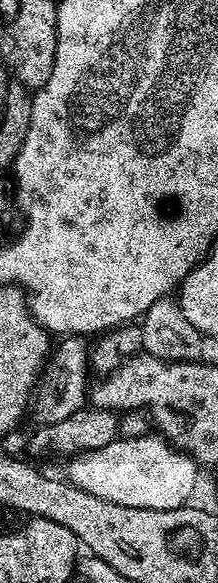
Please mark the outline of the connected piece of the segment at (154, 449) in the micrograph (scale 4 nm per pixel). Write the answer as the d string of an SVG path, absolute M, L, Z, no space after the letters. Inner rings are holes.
M156 434L137 440L111 440L98 450L81 452L71 457L67 464L67 483L84 490L86 494L94 494L94 498L102 498L118 506L150 510L182 508L191 501L188 499L196 488L196 461Z

